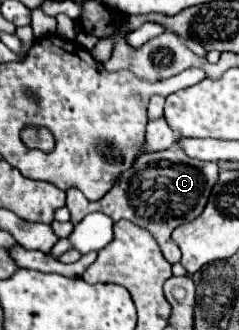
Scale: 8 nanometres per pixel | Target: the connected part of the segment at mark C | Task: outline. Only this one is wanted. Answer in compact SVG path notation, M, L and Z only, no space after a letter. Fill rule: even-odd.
M160 150L138 156L134 164L116 178L112 190L96 202L88 202L78 188L68 188L66 208L70 210L72 224L78 224L88 212L106 212L112 220L126 218L134 222L136 226L148 230L154 236L164 258L170 264L174 264L180 262L180 248L170 238L172 230L180 224L192 222L202 212L216 182L218 182L216 162L192 160L182 150Z

